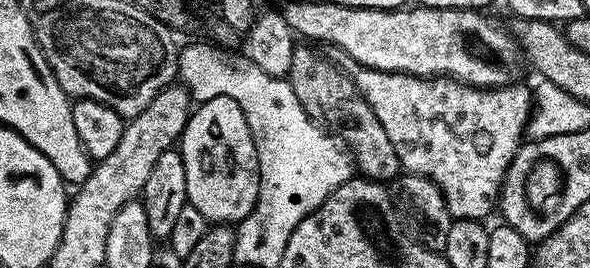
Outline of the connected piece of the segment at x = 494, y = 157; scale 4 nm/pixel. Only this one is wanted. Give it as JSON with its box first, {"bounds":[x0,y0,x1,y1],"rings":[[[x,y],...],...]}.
{"bounds":[350,66,533,220],"rings":[[[360,66],[354,70],[350,72],[351,80],[373,113],[377,113],[381,129],[389,133],[402,170],[434,181],[445,197],[452,220],[486,220],[486,215],[496,210],[505,173],[524,142],[527,121],[533,110],[532,88],[527,88],[523,81],[506,83],[503,87],[468,87],[466,83],[446,77],[406,75],[400,71],[378,71]]]}

